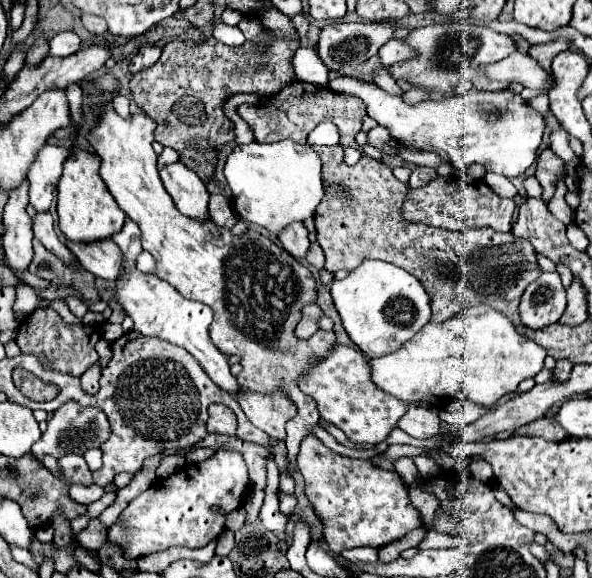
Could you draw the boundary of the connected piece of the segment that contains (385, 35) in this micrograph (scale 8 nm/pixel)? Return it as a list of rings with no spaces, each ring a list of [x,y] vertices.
[[[331,23],[323,27],[319,33],[319,41],[317,41],[319,57],[333,71],[343,69],[343,65],[365,63],[369,57],[377,55],[381,45],[385,45],[391,39],[395,29],[397,27],[391,27],[387,23]]]

